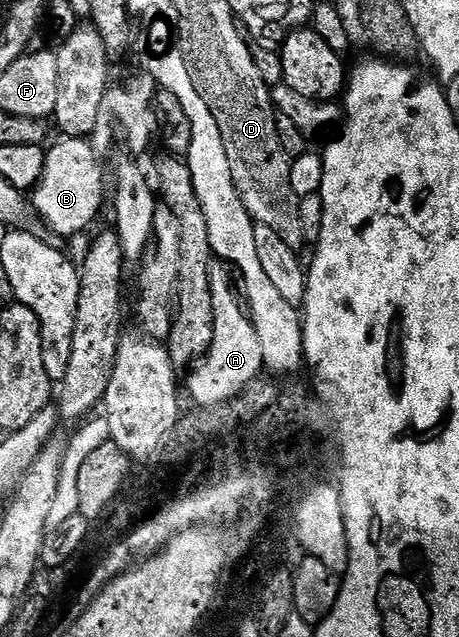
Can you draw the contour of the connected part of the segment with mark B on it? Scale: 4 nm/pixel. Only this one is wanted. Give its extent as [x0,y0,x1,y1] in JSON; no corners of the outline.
[31,137,107,237]

